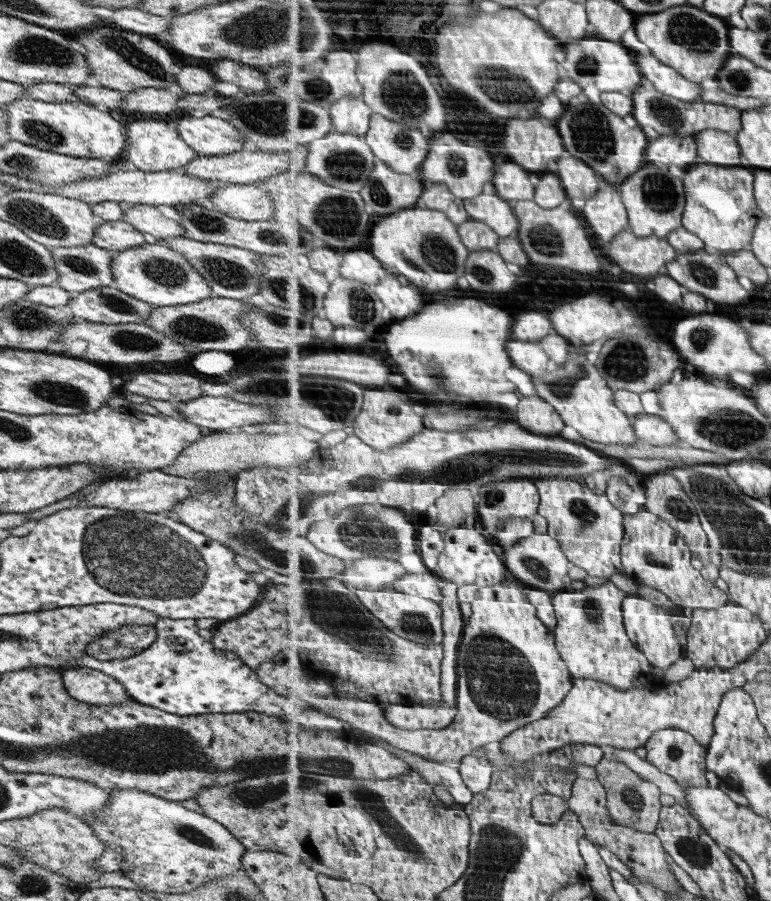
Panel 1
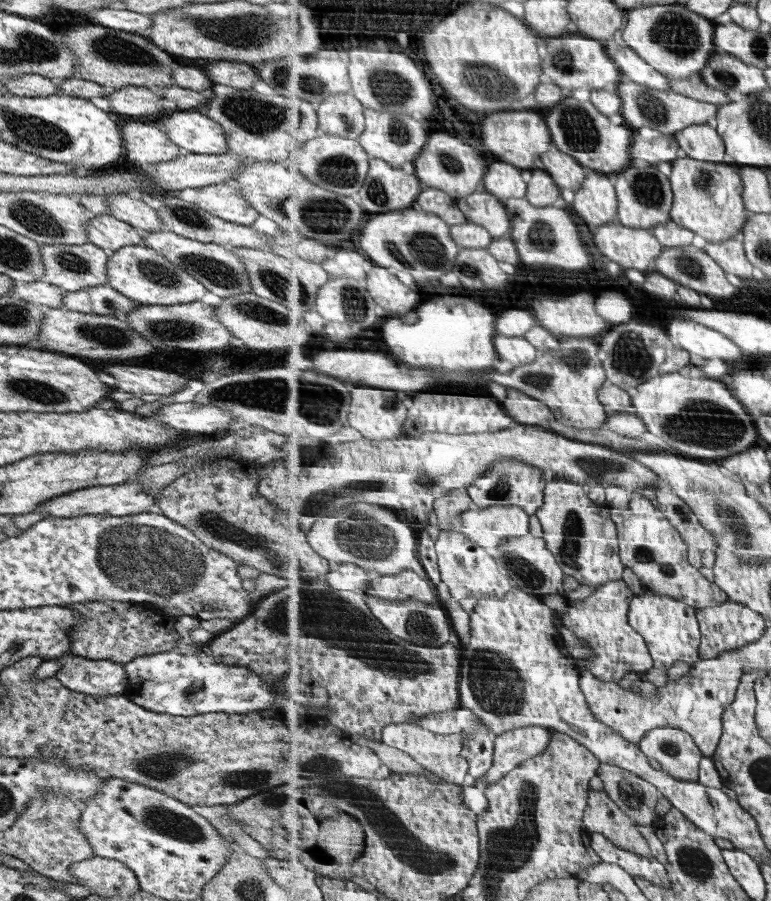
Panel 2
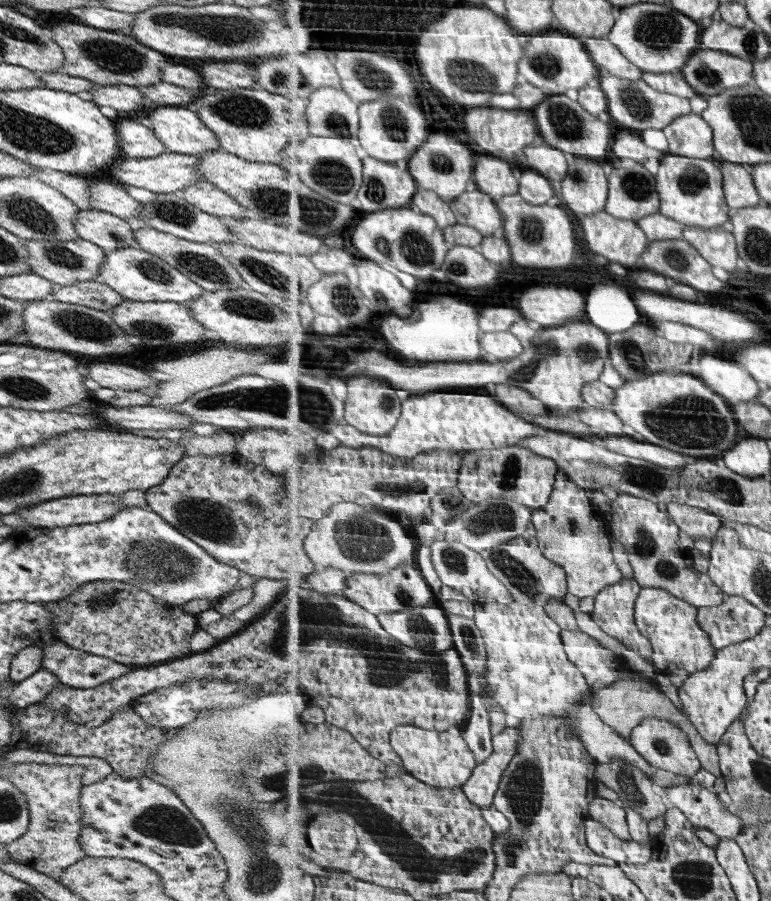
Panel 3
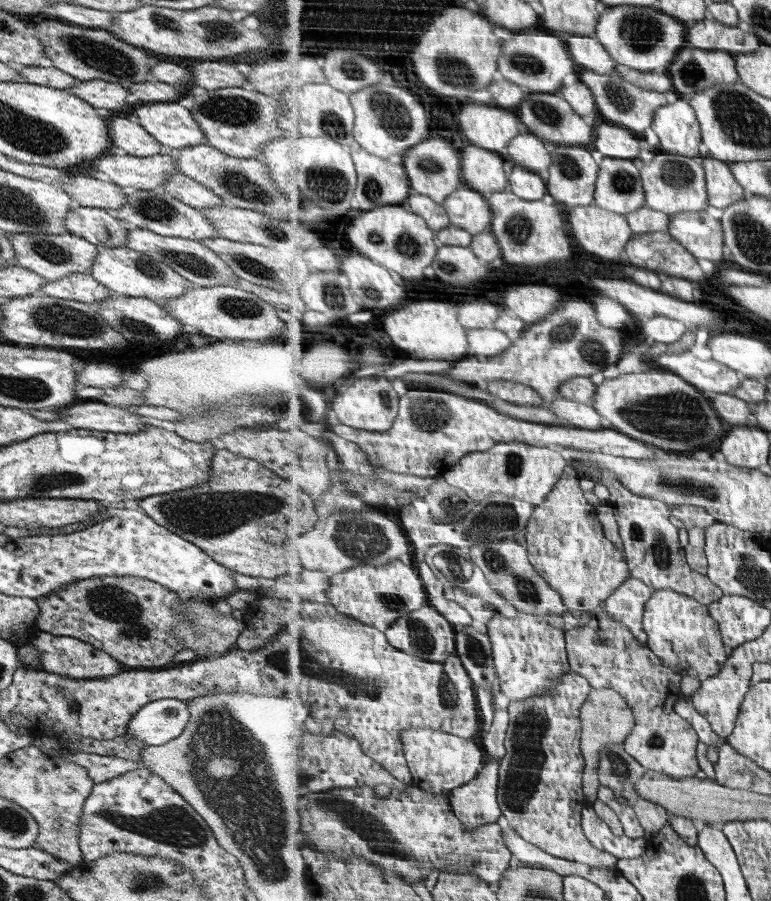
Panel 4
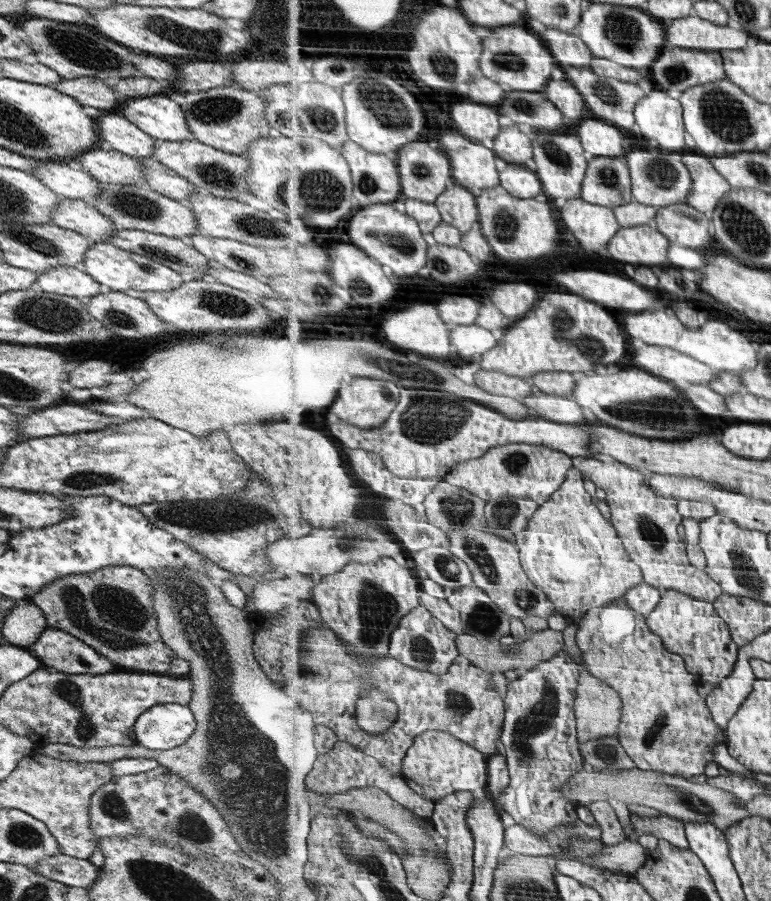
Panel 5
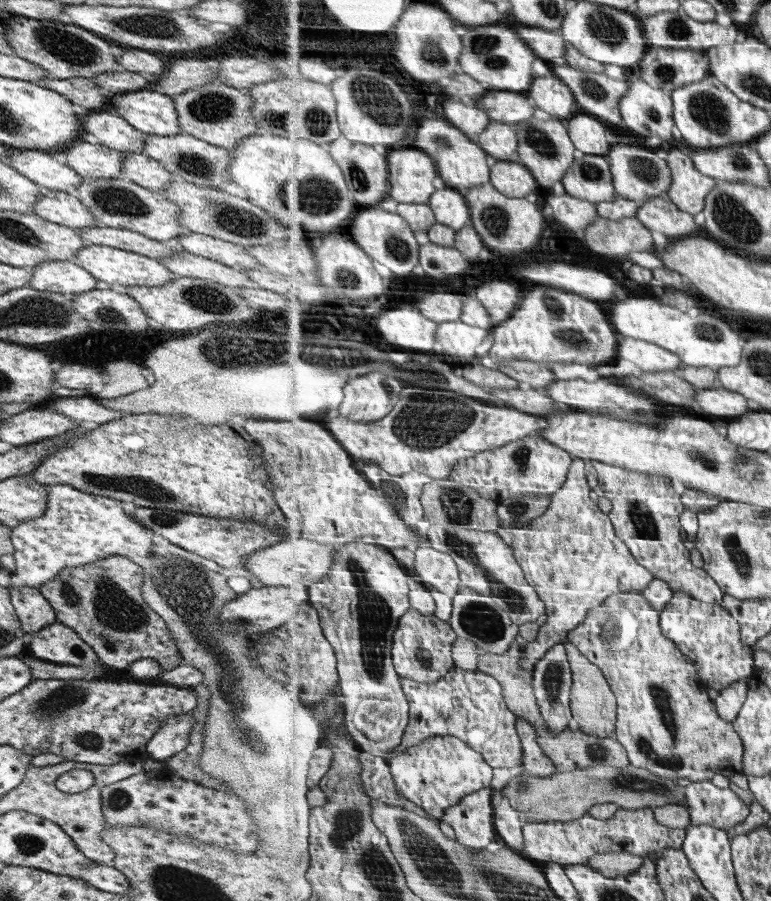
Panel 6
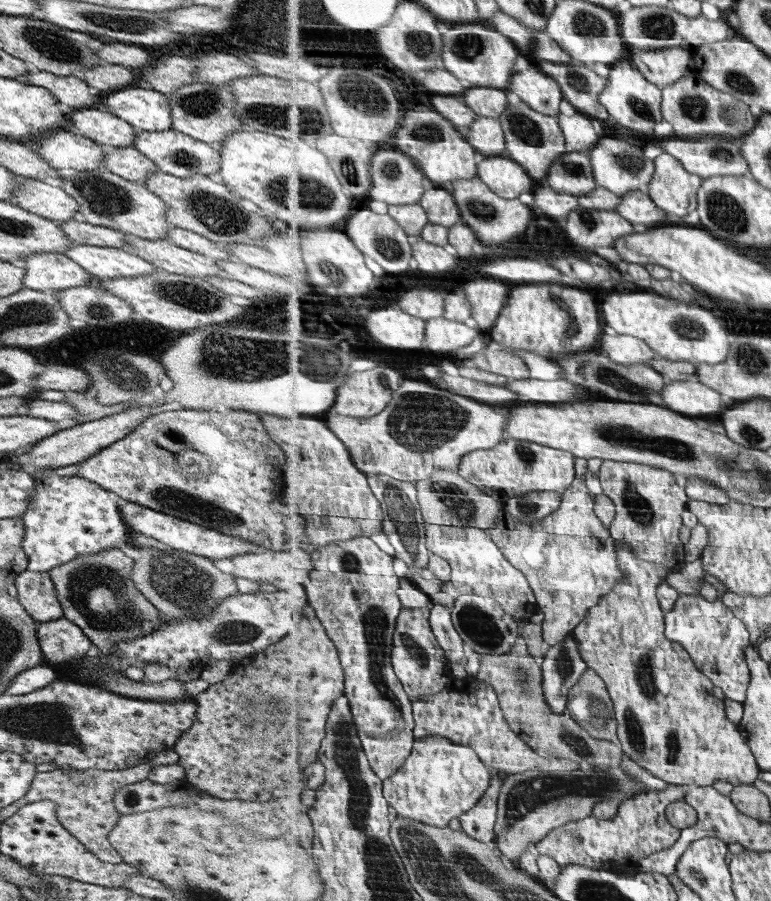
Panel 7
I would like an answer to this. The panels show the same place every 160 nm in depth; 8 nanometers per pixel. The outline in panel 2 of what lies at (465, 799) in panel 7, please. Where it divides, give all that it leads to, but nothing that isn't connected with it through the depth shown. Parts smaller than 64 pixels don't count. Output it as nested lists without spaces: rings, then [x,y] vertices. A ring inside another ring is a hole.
[[[403,722],[388,724],[383,730],[382,742],[408,752],[427,771],[437,773],[445,782],[463,786],[472,782],[469,774],[470,762],[465,759],[465,738],[465,735],[459,733],[431,732],[419,724]]]

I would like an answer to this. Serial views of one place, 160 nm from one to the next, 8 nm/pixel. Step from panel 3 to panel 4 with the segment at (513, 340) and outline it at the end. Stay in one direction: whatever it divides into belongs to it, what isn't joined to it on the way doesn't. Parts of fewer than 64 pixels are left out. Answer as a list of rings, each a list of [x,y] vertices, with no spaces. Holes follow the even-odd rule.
[[[494,328],[467,329],[468,339],[471,340],[471,352],[473,356],[497,356],[505,352],[514,343],[511,338]]]

